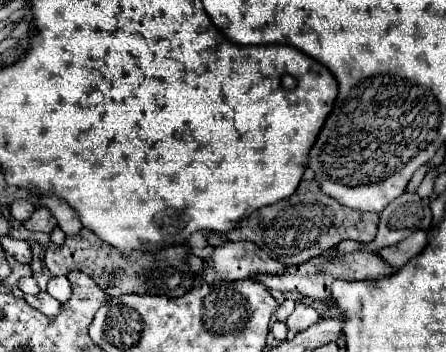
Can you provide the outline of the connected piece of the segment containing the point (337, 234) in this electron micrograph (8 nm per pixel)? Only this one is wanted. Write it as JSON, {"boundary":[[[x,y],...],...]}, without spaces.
{"boundary":[[[315,179],[301,181],[297,191],[279,203],[267,205],[263,209],[253,211],[247,219],[239,223],[237,229],[227,233],[229,241],[253,241],[265,253],[283,265],[299,265],[305,263],[323,251],[329,251],[337,247],[345,239],[353,239],[359,243],[371,243],[377,233],[379,215],[377,213],[363,213],[349,209],[329,197],[327,193],[321,193],[321,187]]]}

